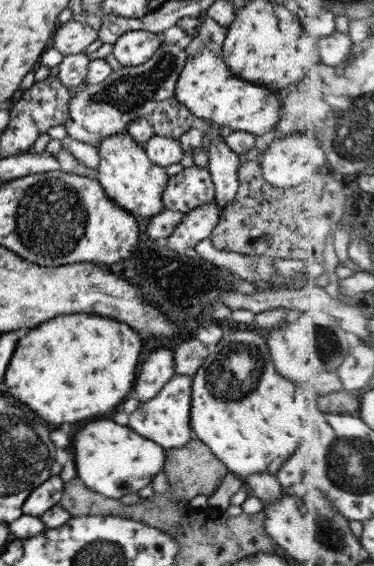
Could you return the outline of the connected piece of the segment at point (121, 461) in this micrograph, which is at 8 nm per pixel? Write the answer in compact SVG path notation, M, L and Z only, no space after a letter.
M111 420L91 422L79 430L73 442L73 450L77 476L85 482L87 488L114 499L127 494L138 494L139 490L151 485L153 478L165 468L167 460L166 450L159 444L145 440L131 432L131 428L119 426Z

